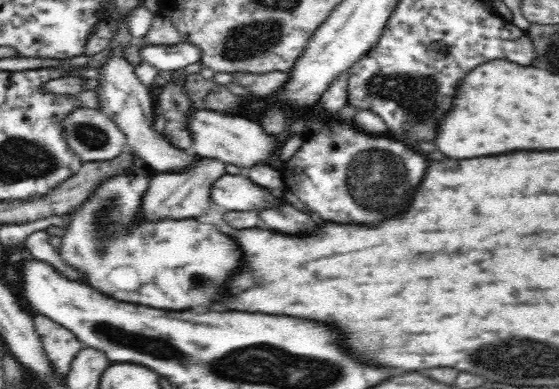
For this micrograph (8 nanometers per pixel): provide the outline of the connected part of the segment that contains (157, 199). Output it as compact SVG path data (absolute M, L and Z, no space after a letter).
M197 154L198 164L184 172L156 173L150 178L147 191L143 193L141 208L135 218L137 221L131 223L131 228L136 228L145 222L158 222L166 219L197 219L207 215L210 211L211 198L210 189L216 179L225 174L225 164L215 158L204 158Z

